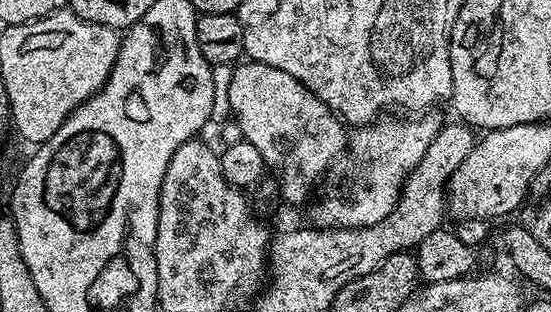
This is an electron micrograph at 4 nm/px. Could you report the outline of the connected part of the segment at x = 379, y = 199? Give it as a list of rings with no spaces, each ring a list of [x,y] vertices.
[[[433,114],[410,119],[413,120],[410,124],[374,122],[358,127],[354,131],[357,133],[353,132],[348,137],[347,157],[349,156],[350,162],[353,163],[353,168],[347,169],[345,176],[331,181],[329,189],[317,201],[314,199],[308,205],[308,208],[310,207],[309,216],[313,219],[310,221],[319,228],[366,228],[383,222],[383,218],[387,218],[387,214],[391,214],[391,210],[397,205],[401,189],[405,187],[406,178],[415,170],[419,158],[423,158],[423,154],[427,154],[427,146],[431,146],[435,134],[443,126],[442,121],[437,121],[435,117],[429,115]]]

